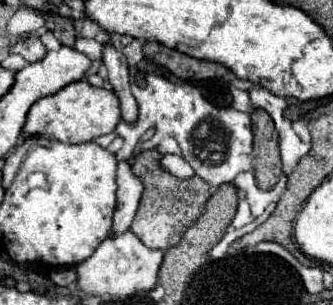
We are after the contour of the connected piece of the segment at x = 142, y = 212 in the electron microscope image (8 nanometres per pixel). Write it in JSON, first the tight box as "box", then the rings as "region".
{"box":[131,150,211,252],"region":[[[147,150],[147,152],[141,152],[139,156],[135,156],[135,160],[133,160],[133,172],[143,180],[145,192],[143,192],[139,210],[135,214],[135,220],[131,224],[131,232],[135,232],[147,248],[157,248],[157,250],[165,252],[167,248],[179,244],[185,230],[201,216],[201,212],[211,196],[211,190],[207,190],[207,184],[197,176],[193,176],[189,180],[179,180],[179,178],[171,176],[169,172],[161,170],[159,158],[161,158],[161,154],[157,150]]]}

